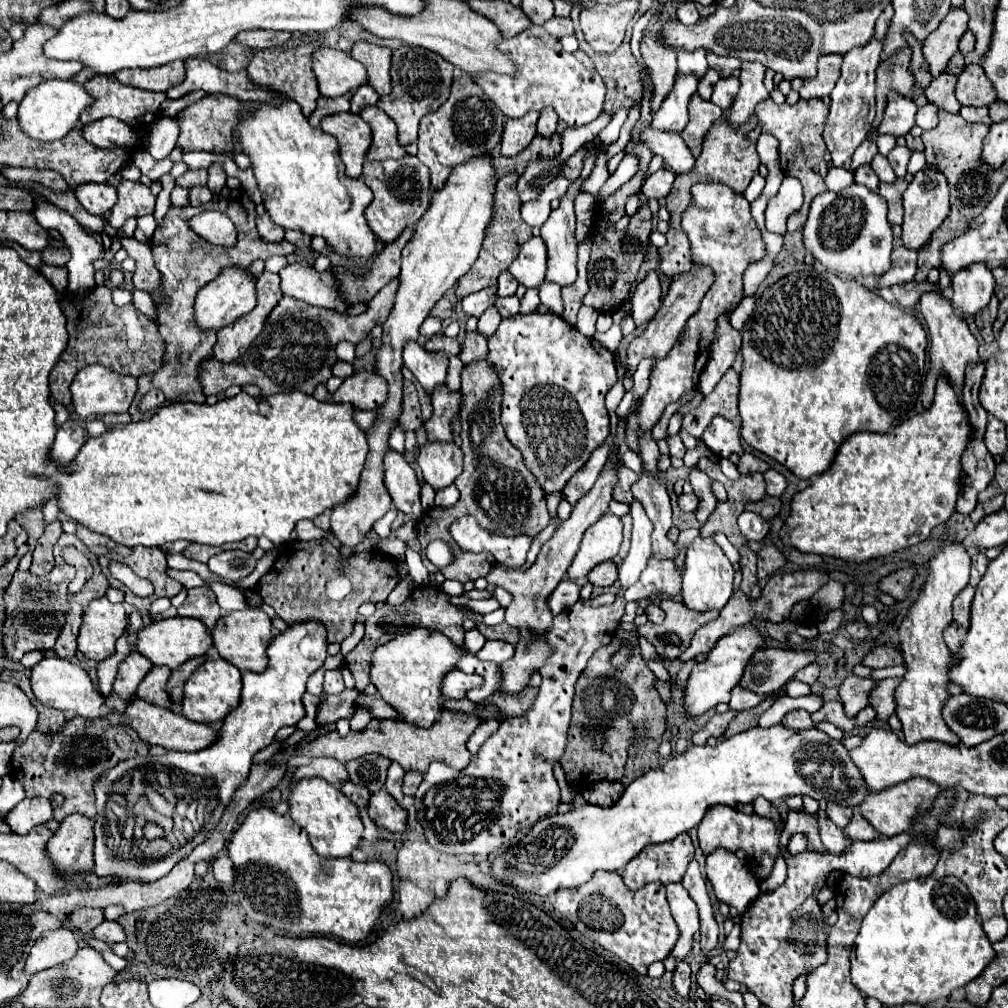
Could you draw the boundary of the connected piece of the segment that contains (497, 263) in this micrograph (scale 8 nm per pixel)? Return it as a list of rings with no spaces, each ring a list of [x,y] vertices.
[[[510,171],[504,177],[500,177],[500,181],[496,183],[496,215],[492,217],[492,225],[488,225],[488,233],[484,237],[484,247],[480,251],[480,257],[476,259],[472,269],[464,277],[460,277],[458,287],[456,287],[456,295],[470,295],[470,293],[480,291],[488,285],[494,285],[498,275],[502,271],[506,271],[508,265],[516,259],[520,245],[528,237],[532,237],[532,227],[520,219],[520,205],[522,203],[516,195],[516,181],[518,181],[518,173]]]

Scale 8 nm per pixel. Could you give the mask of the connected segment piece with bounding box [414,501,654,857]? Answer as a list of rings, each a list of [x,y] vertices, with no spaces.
[[[634,501],[630,505],[630,515],[634,519],[632,545],[624,563],[618,567],[618,599],[610,605],[598,607],[590,607],[590,601],[578,599],[572,609],[566,609],[554,617],[552,629],[548,629],[546,635],[546,641],[552,647],[552,655],[540,667],[542,685],[534,707],[522,717],[504,719],[500,729],[486,739],[466,769],[456,771],[446,763],[434,761],[424,775],[424,781],[414,795],[414,805],[426,841],[436,851],[448,855],[482,857],[502,853],[518,843],[538,819],[548,817],[556,811],[560,803],[560,787],[554,777],[554,761],[562,757],[566,747],[574,683],[584,671],[592,653],[612,641],[614,631],[624,615],[626,601],[622,599],[622,593],[628,589],[628,585],[634,585],[638,581],[652,551],[650,535],[654,531],[654,525],[640,501]]]

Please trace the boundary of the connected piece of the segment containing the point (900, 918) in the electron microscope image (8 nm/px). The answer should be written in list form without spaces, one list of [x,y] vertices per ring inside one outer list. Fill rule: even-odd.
[[[928,875],[898,883],[872,905],[854,941],[850,957],[852,983],[862,991],[864,997],[874,997],[886,1007],[904,1003],[925,1005],[948,997],[954,989],[964,987],[966,983],[976,979],[994,957],[996,953],[982,929],[982,923],[978,921],[976,905],[966,885],[958,877],[934,879],[932,875]]]

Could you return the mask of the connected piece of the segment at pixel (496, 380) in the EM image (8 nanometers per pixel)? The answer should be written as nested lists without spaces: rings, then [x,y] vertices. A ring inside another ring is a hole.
[[[488,359],[472,361],[462,371],[462,409],[460,409],[460,423],[462,423],[462,453],[464,453],[464,471],[456,477],[454,485],[460,489],[460,501],[448,509],[426,509],[422,517],[416,521],[418,541],[422,543],[420,557],[430,573],[438,569],[426,559],[426,545],[434,539],[444,539],[452,543],[450,525],[464,517],[472,515],[482,529],[490,529],[504,537],[528,535],[536,537],[548,523],[550,515],[544,501],[544,491],[536,477],[526,469],[520,451],[516,451],[502,425],[502,381],[496,367]],[[476,479],[478,479],[478,505],[476,505]]]

